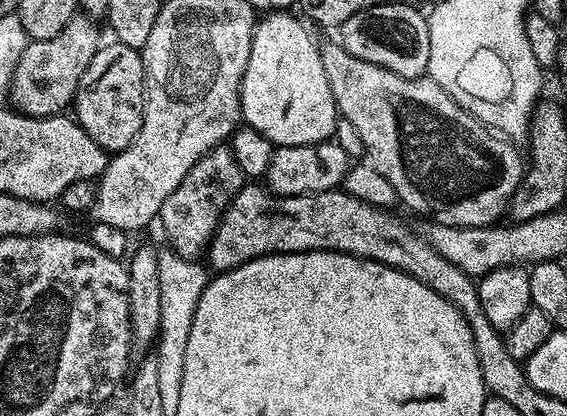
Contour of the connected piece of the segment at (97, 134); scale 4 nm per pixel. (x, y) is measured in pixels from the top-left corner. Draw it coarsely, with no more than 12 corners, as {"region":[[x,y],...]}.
{"region":[[106,43],[80,79],[72,116],[107,154],[138,137],[141,52]]}

